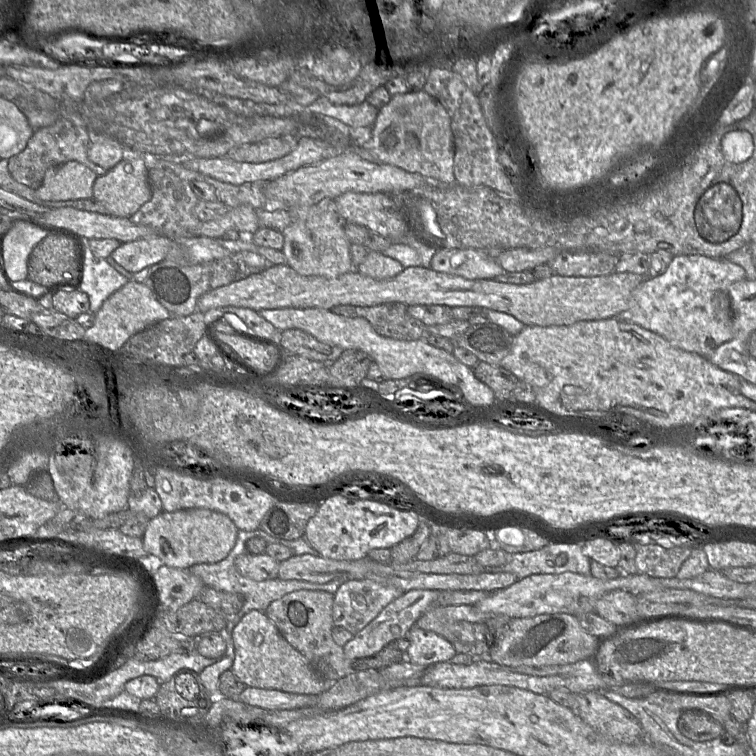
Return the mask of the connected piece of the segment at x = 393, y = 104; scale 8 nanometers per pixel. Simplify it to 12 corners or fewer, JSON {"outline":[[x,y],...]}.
{"outline":[[424,90],[392,96],[361,151],[456,184],[450,116]]}

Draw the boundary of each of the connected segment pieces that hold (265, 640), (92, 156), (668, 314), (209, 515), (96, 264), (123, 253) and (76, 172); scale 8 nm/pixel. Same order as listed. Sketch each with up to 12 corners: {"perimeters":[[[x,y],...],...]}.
{"perimeters":[[[265,612],[233,629],[246,686],[319,695],[321,677]],[[89,132],[87,156],[110,170],[123,147],[108,135]],[[674,256],[617,317],[711,357],[734,336],[726,258]],[[163,511],[147,554],[189,569],[225,559],[238,528],[225,514]],[[81,237],[84,265],[80,291],[96,314],[130,279],[96,258]],[[146,236],[111,257],[130,274],[165,260],[174,242]],[[68,161],[48,169],[43,201],[92,198],[97,175]]]}

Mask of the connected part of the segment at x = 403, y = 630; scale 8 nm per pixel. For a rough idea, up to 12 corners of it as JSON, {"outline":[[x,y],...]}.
{"outline":[[417,589],[389,603],[343,646],[351,661],[406,636],[441,592]]}

